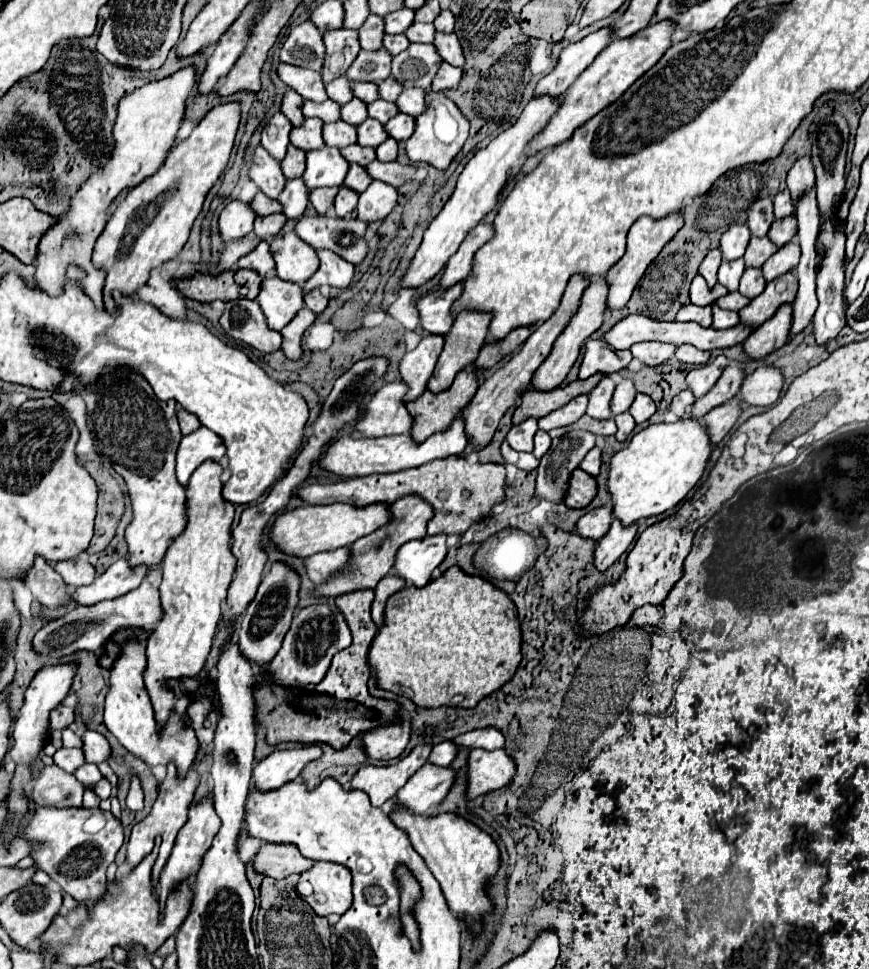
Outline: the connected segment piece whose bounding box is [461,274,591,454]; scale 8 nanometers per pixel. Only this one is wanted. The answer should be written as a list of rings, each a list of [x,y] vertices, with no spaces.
[[[577,274],[577,276],[571,276],[569,284],[567,284],[567,290],[561,298],[561,306],[555,310],[555,314],[545,320],[541,326],[537,326],[533,330],[533,334],[527,338],[527,342],[521,346],[519,352],[515,352],[511,356],[511,360],[507,364],[501,364],[477,390],[475,398],[471,400],[471,404],[467,408],[463,408],[463,416],[465,416],[465,430],[467,430],[467,436],[471,438],[471,444],[467,446],[467,452],[473,452],[473,450],[479,450],[483,446],[487,446],[493,438],[493,432],[497,430],[497,424],[501,420],[501,416],[515,406],[517,398],[523,394],[523,390],[527,388],[527,384],[531,382],[535,370],[543,364],[543,360],[549,356],[553,344],[555,344],[555,338],[559,338],[559,334],[565,330],[565,326],[569,324],[571,316],[575,316],[575,312],[579,310],[579,302],[583,298],[583,292],[587,290],[589,286],[589,278],[583,276],[583,274]]]

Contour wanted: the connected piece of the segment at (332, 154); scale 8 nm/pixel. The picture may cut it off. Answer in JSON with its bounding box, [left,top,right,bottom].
[303,148,349,190]

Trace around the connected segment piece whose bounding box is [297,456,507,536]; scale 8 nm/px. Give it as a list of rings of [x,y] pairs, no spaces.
[[[447,456],[441,460],[427,462],[419,468],[393,472],[387,476],[365,476],[365,478],[347,478],[335,484],[305,484],[299,488],[299,496],[309,504],[331,504],[331,502],[347,502],[357,506],[367,506],[375,502],[393,504],[397,498],[405,494],[423,496],[435,510],[431,524],[427,526],[429,536],[437,534],[465,534],[473,524],[483,520],[493,506],[505,500],[507,488],[507,472],[503,464],[471,464],[463,456]]]

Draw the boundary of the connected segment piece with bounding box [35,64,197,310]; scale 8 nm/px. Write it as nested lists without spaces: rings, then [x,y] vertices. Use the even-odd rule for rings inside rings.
[[[191,64],[163,80],[145,84],[143,88],[135,90],[131,96],[119,102],[119,114],[117,114],[115,128],[113,128],[115,148],[111,152],[111,160],[107,162],[105,168],[91,174],[91,178],[83,184],[83,190],[79,190],[79,194],[73,196],[71,210],[59,216],[59,222],[43,236],[39,244],[39,256],[35,262],[35,268],[37,268],[35,280],[37,280],[37,286],[47,296],[63,294],[63,286],[65,286],[63,282],[67,280],[67,268],[77,266],[83,272],[87,272],[81,278],[83,292],[93,300],[97,310],[105,308],[103,298],[101,298],[105,272],[97,270],[91,264],[95,240],[99,238],[99,234],[103,232],[107,224],[105,210],[121,194],[121,190],[139,184],[141,180],[145,180],[147,176],[155,174],[161,168],[167,154],[177,144],[177,132],[185,118],[185,104],[195,84],[197,84],[197,68]]]

